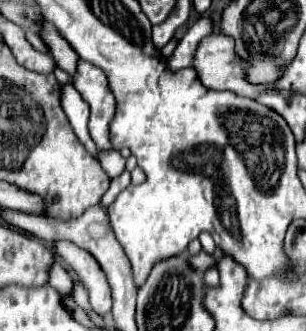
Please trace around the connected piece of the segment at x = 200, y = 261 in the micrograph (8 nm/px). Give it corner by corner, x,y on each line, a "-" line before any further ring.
200,252
196,256
190,256
188,264
192,264
192,268
196,268
196,272
206,272
210,266
216,266
216,256

